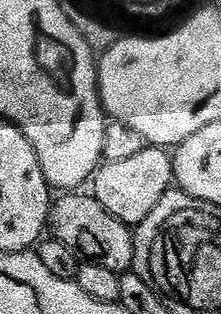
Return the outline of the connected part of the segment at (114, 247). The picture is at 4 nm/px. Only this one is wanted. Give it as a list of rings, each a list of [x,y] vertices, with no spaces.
[[[65,193],[60,198],[51,207],[52,238],[67,245],[67,249],[77,254],[78,260],[103,265],[118,273],[128,272],[135,257],[134,232],[130,224],[111,217],[111,213],[107,213],[107,209],[103,209],[103,205],[99,205],[92,194]]]

